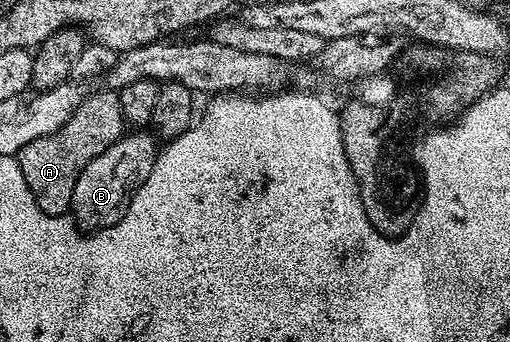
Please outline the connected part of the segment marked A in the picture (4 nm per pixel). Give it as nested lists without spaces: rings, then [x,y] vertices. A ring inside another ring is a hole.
[[[103,92],[92,93],[89,97],[87,94],[61,129],[26,143],[26,147],[19,151],[22,179],[26,179],[26,187],[30,187],[45,218],[59,219],[71,210],[72,192],[79,173],[92,159],[119,141],[125,132],[126,122],[122,115],[119,92]]]

